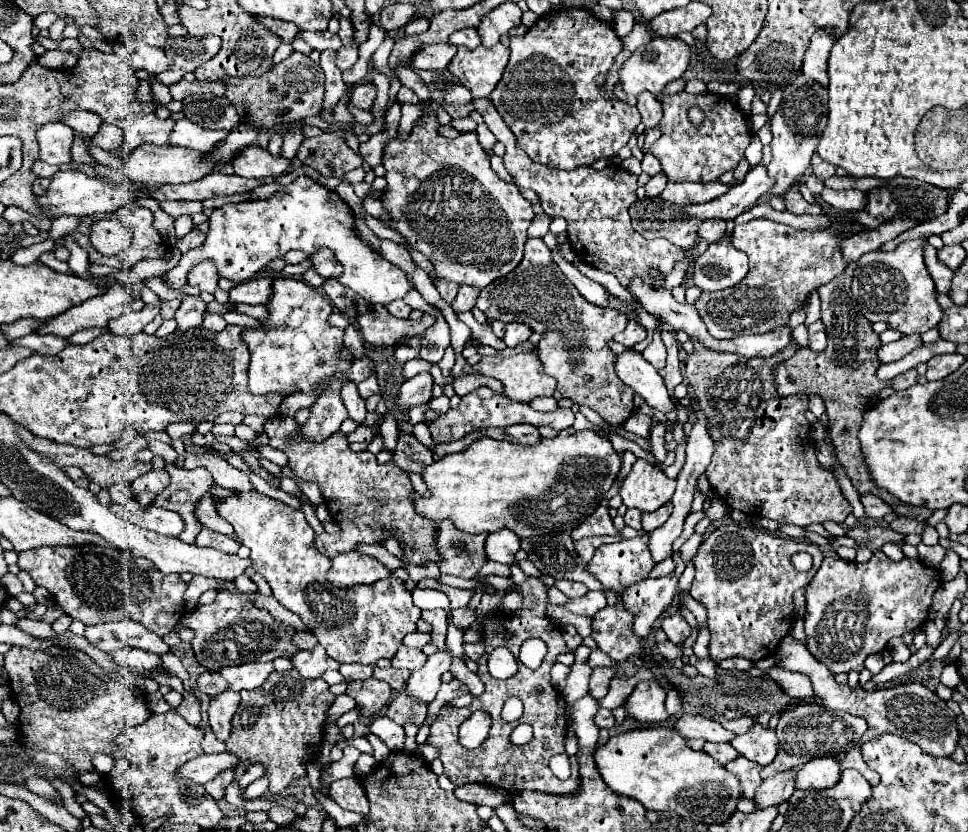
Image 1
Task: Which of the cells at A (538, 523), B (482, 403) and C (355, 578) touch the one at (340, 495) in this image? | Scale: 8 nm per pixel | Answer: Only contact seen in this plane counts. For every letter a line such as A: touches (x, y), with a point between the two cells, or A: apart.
A: touches (417, 511)
B: apart
C: touches (341, 553)

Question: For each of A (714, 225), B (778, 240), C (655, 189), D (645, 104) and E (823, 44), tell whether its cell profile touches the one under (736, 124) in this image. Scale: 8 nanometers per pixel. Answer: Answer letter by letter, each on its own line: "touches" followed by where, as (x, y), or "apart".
A: apart
B: apart
C: touches (666, 176)
D: touches (662, 110)
E: apart

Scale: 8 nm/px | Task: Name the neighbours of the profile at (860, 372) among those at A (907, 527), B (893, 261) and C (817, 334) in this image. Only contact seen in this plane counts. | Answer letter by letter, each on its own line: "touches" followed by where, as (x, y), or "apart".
A: touches (912, 518)
B: touches (855, 298)
C: touches (826, 339)

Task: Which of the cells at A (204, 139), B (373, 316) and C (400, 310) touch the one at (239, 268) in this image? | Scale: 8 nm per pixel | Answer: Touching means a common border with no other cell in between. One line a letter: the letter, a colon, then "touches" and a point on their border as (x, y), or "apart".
A: apart
B: touches (358, 294)
C: touches (393, 301)

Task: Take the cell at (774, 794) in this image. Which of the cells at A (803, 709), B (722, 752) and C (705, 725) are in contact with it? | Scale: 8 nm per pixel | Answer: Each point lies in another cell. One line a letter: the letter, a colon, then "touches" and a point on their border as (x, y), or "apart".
A: touches (779, 772)
B: apart
C: apart

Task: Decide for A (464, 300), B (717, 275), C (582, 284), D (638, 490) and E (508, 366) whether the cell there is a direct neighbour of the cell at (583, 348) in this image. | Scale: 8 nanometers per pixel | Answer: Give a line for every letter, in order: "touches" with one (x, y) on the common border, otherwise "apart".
A: touches (477, 297)
B: apart
C: touches (574, 284)
D: apart
E: touches (546, 372)

